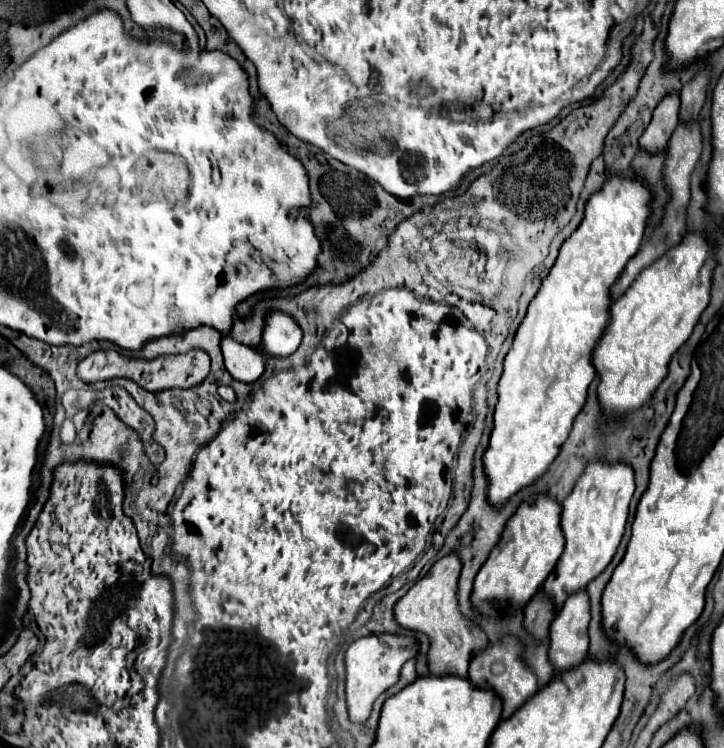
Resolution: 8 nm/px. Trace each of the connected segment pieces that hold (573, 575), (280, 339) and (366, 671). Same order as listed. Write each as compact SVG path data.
M591 461L577 479L573 491L563 501L561 527L565 533L565 549L543 583L543 589L553 597L555 609L561 609L565 599L579 589L585 589L613 559L625 531L629 501L635 491L631 465Z
M273 311L267 317L267 325L263 331L263 351L275 357L287 357L297 351L301 343L301 329L299 325L283 311Z
M393 633L361 637L349 645L345 653L345 671L347 671L347 709L351 721L363 723L369 719L375 699L399 681L399 671L403 663L415 657L417 651L419 643L413 637Z

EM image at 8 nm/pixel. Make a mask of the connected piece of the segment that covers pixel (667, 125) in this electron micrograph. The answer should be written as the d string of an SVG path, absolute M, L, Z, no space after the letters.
M671 91L655 107L653 119L639 139L641 147L647 149L649 153L665 149L677 123L679 123L679 93Z

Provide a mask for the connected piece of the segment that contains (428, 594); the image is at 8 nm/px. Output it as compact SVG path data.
M449 553L441 557L429 573L419 579L405 597L401 597L395 605L395 619L405 629L421 631L429 635L431 649L429 649L429 669L433 675L459 675L467 677L467 667L475 651L489 645L485 631L473 625L461 611L457 601L457 581L459 581L459 555Z

